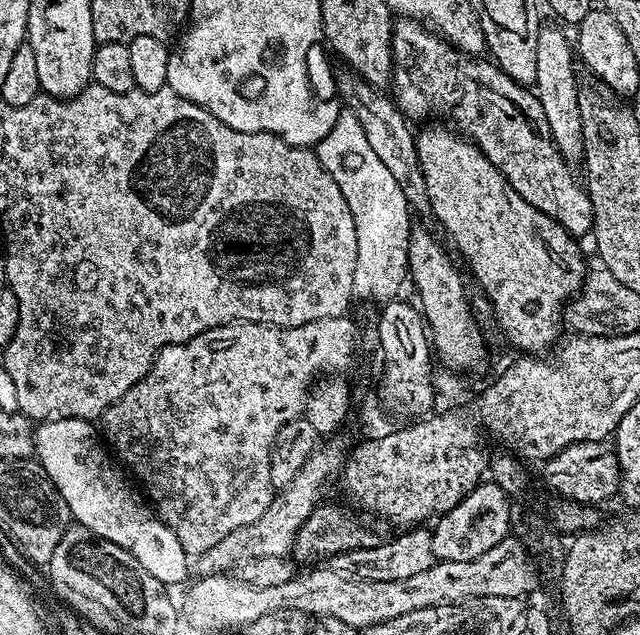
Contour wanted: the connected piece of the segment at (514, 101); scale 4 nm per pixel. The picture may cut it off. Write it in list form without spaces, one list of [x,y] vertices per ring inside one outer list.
[[[403,16],[395,19],[392,27],[392,80],[390,94],[398,109],[405,118],[428,118],[437,114],[440,118],[448,118],[452,114],[451,125],[469,142],[478,147],[506,176],[508,183],[526,200],[526,204],[534,204],[538,212],[546,212],[566,232],[573,236],[591,235],[592,233],[592,201],[583,185],[576,183],[572,175],[573,167],[560,154],[556,142],[552,139],[550,124],[546,124],[546,112],[542,112],[542,104],[535,93],[527,86],[521,86],[506,72],[502,72],[495,62],[484,56],[469,56],[460,53],[446,38],[433,32],[425,23],[415,18]]]

